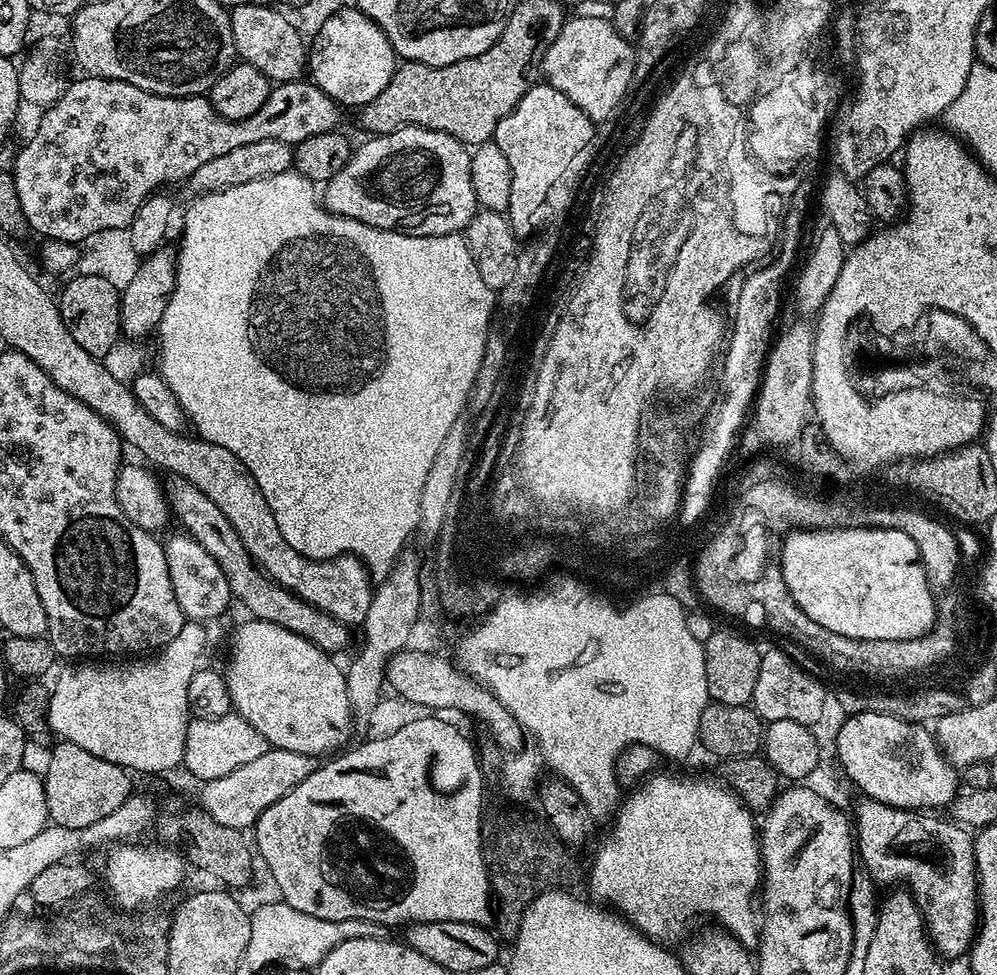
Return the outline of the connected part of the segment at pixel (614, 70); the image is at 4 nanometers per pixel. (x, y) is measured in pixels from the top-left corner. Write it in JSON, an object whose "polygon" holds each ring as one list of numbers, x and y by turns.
{"polygon":[[569,15,540,63,543,83,562,90,593,122,604,119,619,101,631,72,631,52,615,28,611,19]]}

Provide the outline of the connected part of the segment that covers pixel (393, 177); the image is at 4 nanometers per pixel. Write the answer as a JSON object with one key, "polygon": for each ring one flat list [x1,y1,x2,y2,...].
{"polygon":[[395,128,381,136,373,135,353,151,346,166,323,185,322,204,336,216,354,218,366,226,391,232,407,232,410,236,460,234,478,211,474,184,470,182,471,161,471,151,450,134,429,128]]}

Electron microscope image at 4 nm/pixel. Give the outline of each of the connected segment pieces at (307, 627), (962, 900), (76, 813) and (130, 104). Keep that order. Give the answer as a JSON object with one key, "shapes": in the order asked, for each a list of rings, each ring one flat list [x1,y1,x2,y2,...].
{"shapes":[[[171,474,163,477,164,498,168,502,171,515,181,524,181,529,186,530,187,535,192,536,198,542,198,546,206,549,218,566,222,566,222,574,226,574,226,582,230,582,233,601,248,611,247,615,253,620,265,620,274,622,302,638,306,638,311,644,316,644,321,650,329,654,337,654,348,644,349,625,338,622,330,614,310,606,302,598,298,598,290,590,286,590,278,582,274,582,269,576,257,568,250,558,246,546,242,546,242,538,238,538,238,530,230,526,230,518,194,486,194,482,186,482,186,478]],[[860,798,856,804,856,820,854,816,854,844,858,849,858,860,862,867,869,872,877,885,892,884,888,886,903,886,907,891,911,892,916,899,916,904,920,907,920,913,924,915,924,922,928,929,928,935,939,955,947,958,947,956,960,956,969,951,972,947,973,940,976,939,978,931,978,921,980,918,980,901,978,899,978,885,976,883,976,845,973,837,970,835,969,829,953,822,951,819,939,820,936,814,921,814,916,810,905,810,903,808,895,808,889,804,883,804,877,800,869,800]],[[67,742,57,745,50,754,50,770,42,778,51,823,66,826,70,830,82,830,82,826,91,826,106,818,106,814,118,810,118,806,133,795,133,777,125,769,114,762,106,762,106,758,98,758,98,754,90,754,90,750,82,750,82,746]],[[87,74,81,75,81,77,81,80,76,80,73,84,71,81,59,98,43,109,44,117,41,118,36,133,25,142,24,149,16,156,16,165,11,165,10,168,12,181,18,190,18,202,22,206,24,223,31,231,33,228,44,240,61,240,67,244,79,245,88,235,96,234,107,228,127,228,136,217,136,212,142,206,142,202,146,202,148,196,168,186,164,184,176,184,179,180,180,183,187,181,188,177,194,174,194,170,198,170,198,166,203,166,205,162,219,158,222,154,230,154,230,150,234,150,237,146,246,146,249,142,262,142,265,138,278,138,278,142,286,142,295,146,306,142,306,138,314,138,314,134,335,132,341,127,341,105,337,104,335,100,331,100,318,85,304,78,291,80,285,84,276,84,266,98,266,102,262,102,262,110,250,114,250,118,231,120,230,118,222,118,222,114,218,114,218,110,214,110,214,106,208,101,207,95,159,96,153,92,142,90,130,82,107,80,101,76,89,76]]]}

